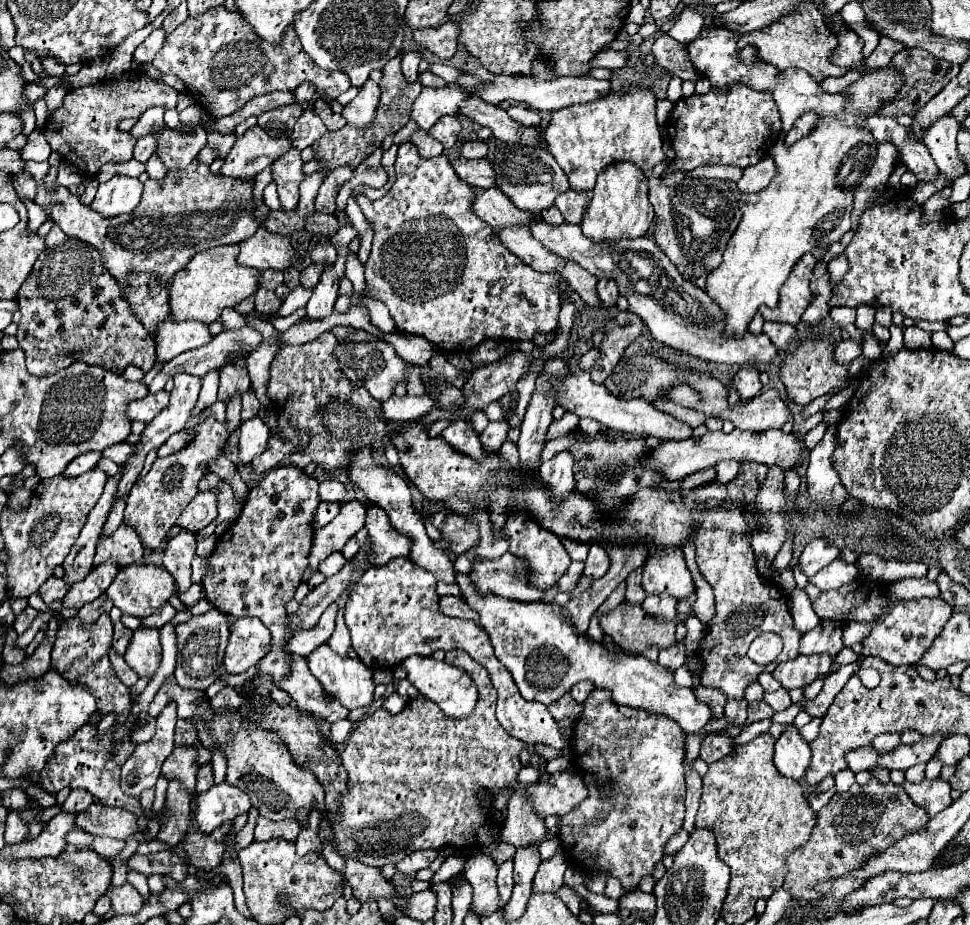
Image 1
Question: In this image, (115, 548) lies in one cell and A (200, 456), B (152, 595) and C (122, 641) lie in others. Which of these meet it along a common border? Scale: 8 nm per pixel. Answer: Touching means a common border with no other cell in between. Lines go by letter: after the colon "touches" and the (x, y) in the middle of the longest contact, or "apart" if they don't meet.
A: touches (136, 533)
B: touches (132, 562)
C: apart

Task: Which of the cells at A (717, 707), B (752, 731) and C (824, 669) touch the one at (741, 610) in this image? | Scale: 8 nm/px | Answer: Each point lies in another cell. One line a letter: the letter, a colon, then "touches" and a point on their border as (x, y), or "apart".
A: touches (716, 688)
B: apart
C: touches (788, 660)

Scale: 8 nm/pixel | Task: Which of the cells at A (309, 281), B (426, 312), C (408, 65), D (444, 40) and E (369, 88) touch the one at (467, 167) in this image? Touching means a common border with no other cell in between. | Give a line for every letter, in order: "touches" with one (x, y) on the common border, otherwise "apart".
A: apart
B: touches (459, 177)
C: apart
D: apart
E: apart

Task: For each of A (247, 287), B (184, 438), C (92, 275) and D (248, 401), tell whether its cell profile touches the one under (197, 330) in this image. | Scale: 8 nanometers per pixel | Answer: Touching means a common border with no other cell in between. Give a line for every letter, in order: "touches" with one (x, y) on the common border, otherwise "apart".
A: touches (189, 321)
B: apart
C: touches (156, 350)
D: apart

